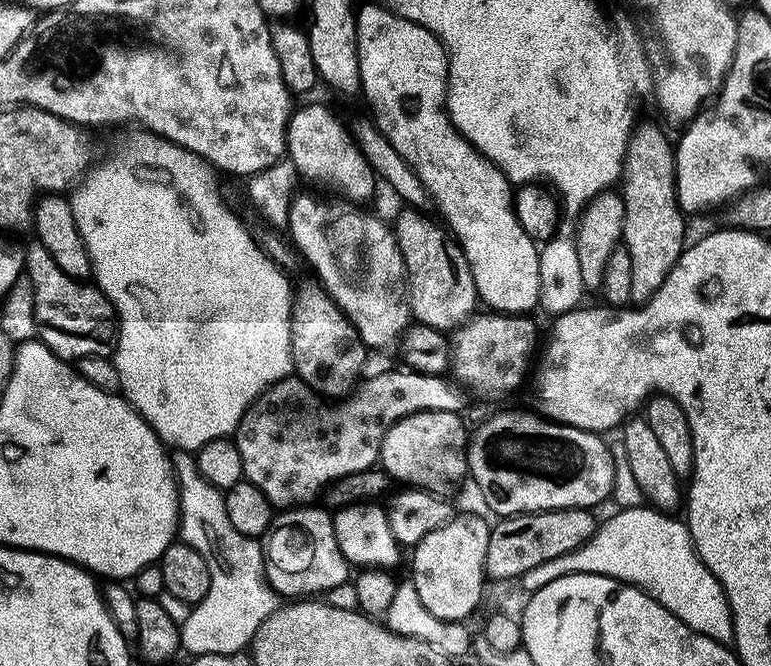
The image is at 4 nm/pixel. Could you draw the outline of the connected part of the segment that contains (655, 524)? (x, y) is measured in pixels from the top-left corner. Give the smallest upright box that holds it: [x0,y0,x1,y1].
[546,506,736,646]

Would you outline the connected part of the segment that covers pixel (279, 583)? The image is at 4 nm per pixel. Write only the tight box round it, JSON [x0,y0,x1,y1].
[263,506,350,598]

